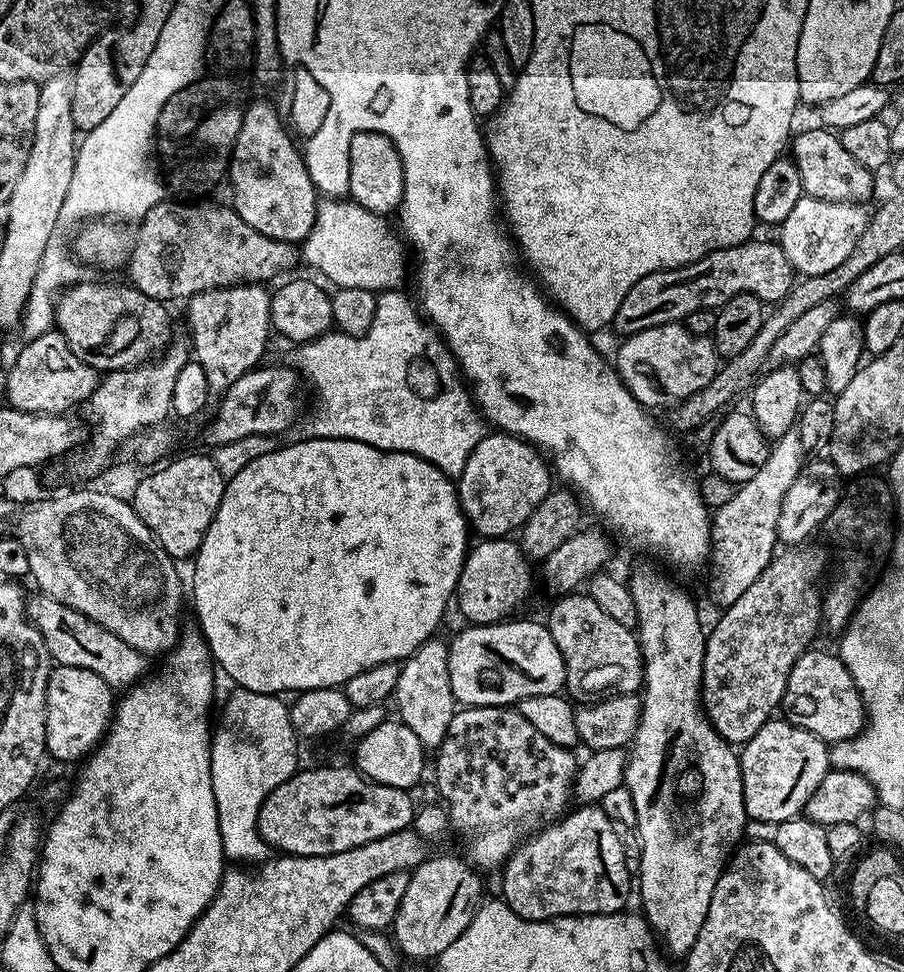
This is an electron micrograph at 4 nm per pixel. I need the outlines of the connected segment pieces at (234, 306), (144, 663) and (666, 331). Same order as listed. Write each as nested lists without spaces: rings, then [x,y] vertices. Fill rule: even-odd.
[[[236,284],[232,288],[208,288],[205,292],[194,294],[186,304],[188,307],[188,332],[190,348],[195,359],[201,362],[216,360],[214,368],[214,384],[217,389],[228,388],[242,374],[252,371],[261,363],[264,351],[268,348],[268,335],[273,335],[274,329],[270,318],[272,297],[264,284]]]
[[[29,595],[26,600],[28,619],[44,635],[46,650],[57,665],[82,666],[82,670],[94,670],[94,674],[101,676],[113,690],[127,690],[149,675],[149,657],[122,642],[118,634],[110,634],[106,626],[98,626],[98,622],[86,618],[86,614],[78,614],[78,610],[70,610],[70,606],[54,598],[35,595]]]
[[[683,323],[663,324],[627,337],[616,352],[614,367],[638,403],[649,410],[690,398],[716,377],[722,360],[707,336],[695,336]]]

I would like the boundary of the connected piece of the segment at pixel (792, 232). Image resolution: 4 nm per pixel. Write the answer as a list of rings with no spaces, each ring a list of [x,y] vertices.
[[[802,196],[779,227],[778,242],[790,258],[793,269],[802,276],[826,274],[850,256],[866,230],[870,212],[863,203],[827,202],[813,196]]]

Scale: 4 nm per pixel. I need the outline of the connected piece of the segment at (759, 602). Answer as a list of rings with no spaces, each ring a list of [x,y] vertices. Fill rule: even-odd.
[[[788,546],[777,551],[757,581],[733,605],[719,613],[720,621],[707,633],[700,687],[702,707],[714,730],[730,745],[747,744],[767,720],[777,715],[784,702],[786,682],[790,670],[794,670],[794,662],[813,647],[812,639],[816,631],[821,631],[824,560],[818,549],[808,547]]]

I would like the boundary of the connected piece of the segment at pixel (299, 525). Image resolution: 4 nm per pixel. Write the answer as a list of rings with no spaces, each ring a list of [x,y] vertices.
[[[303,438],[297,444],[278,446],[273,452],[254,458],[250,466],[242,466],[238,474],[227,477],[222,502],[214,514],[214,522],[202,538],[200,551],[194,557],[196,569],[190,580],[190,600],[196,603],[198,625],[213,661],[229,676],[233,685],[273,694],[299,694],[311,688],[343,686],[354,674],[362,674],[370,666],[387,660],[403,662],[418,646],[437,635],[436,627],[448,604],[453,603],[456,583],[462,574],[470,547],[470,525],[460,505],[460,493],[453,477],[438,466],[409,452],[387,452],[366,442],[334,438]]]

